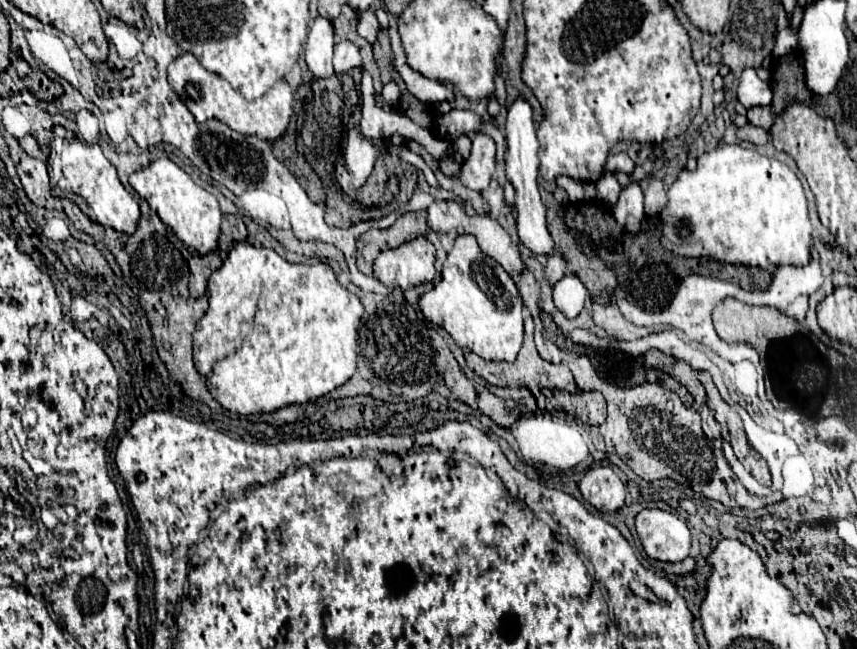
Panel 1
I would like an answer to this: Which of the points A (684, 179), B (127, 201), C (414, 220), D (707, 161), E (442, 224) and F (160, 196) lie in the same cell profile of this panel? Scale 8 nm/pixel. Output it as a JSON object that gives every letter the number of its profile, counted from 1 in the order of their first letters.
{"A":1,"B":2,"C":3,"D":1,"E":4,"F":5}

